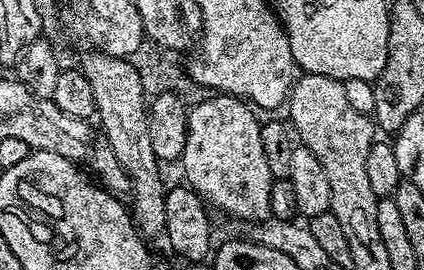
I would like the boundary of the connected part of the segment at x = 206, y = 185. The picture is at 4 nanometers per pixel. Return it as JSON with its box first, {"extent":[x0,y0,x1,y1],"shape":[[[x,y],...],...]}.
{"extent":[180,94,275,226],"shape":[[[210,94],[207,100],[199,102],[195,108],[189,109],[186,121],[188,134],[184,142],[184,150],[180,167],[186,175],[185,183],[193,188],[211,209],[219,208],[226,216],[234,220],[243,220],[246,226],[259,224],[271,218],[270,199],[275,178],[268,170],[268,158],[264,158],[264,142],[260,142],[262,124],[257,120],[255,109],[229,94]]]}

